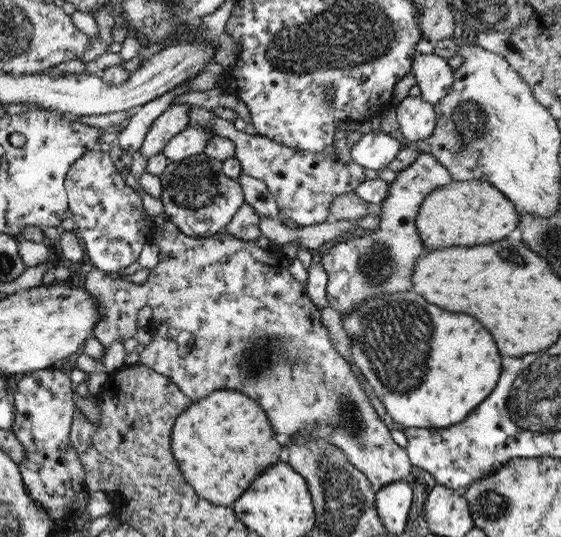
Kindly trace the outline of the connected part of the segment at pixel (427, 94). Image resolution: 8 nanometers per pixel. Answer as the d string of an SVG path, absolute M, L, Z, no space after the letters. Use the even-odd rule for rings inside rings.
M418 54L412 59L410 75L417 81L420 97L433 105L452 88L453 71L444 58L434 54Z

